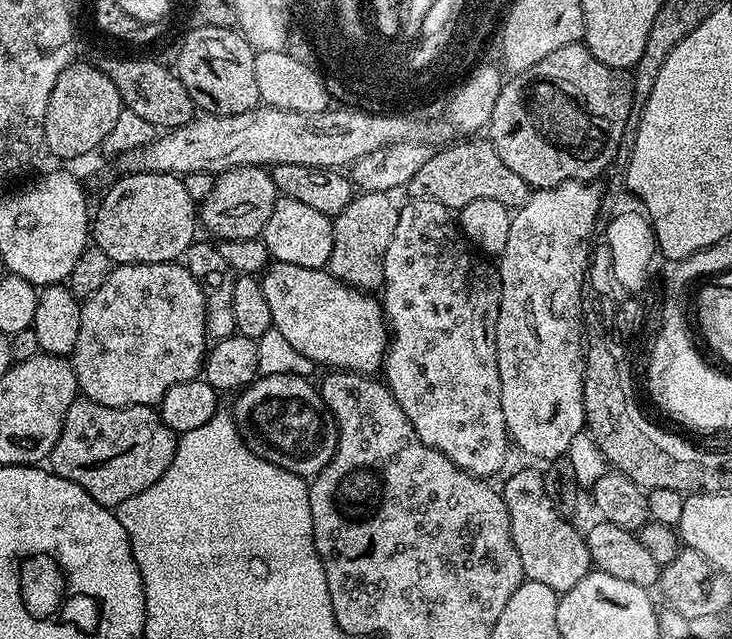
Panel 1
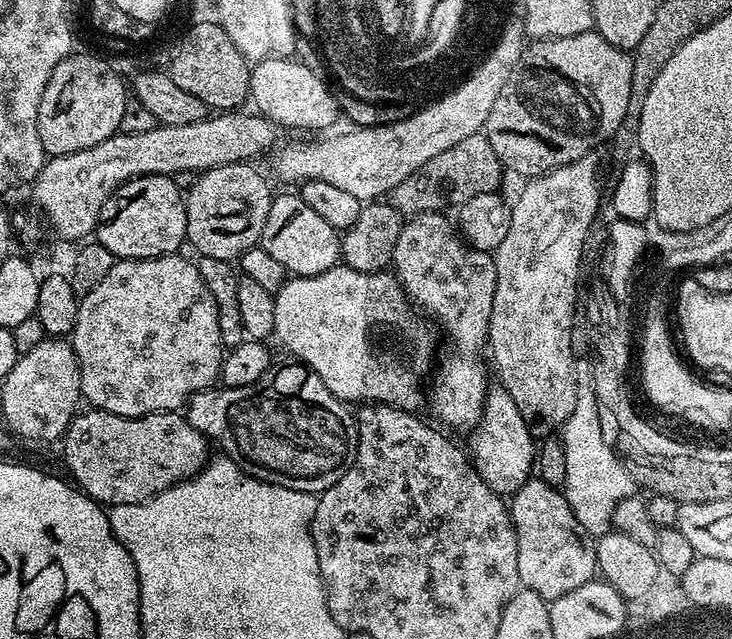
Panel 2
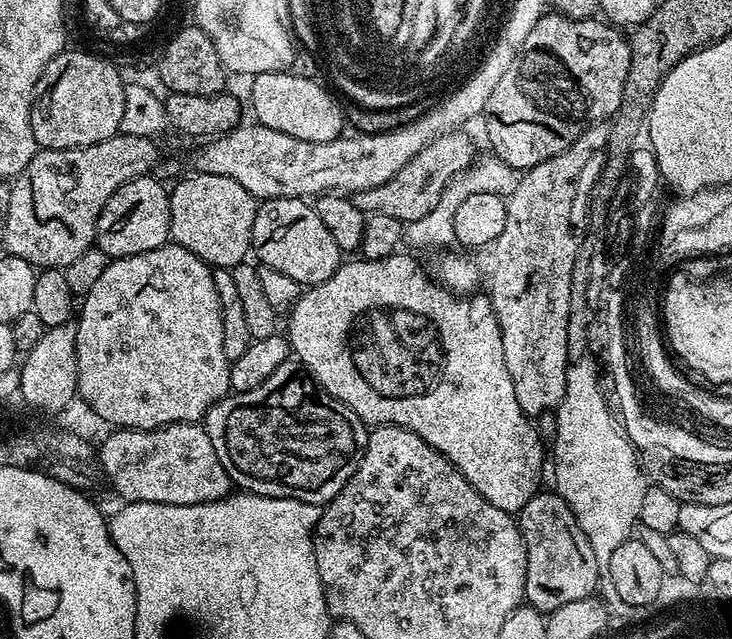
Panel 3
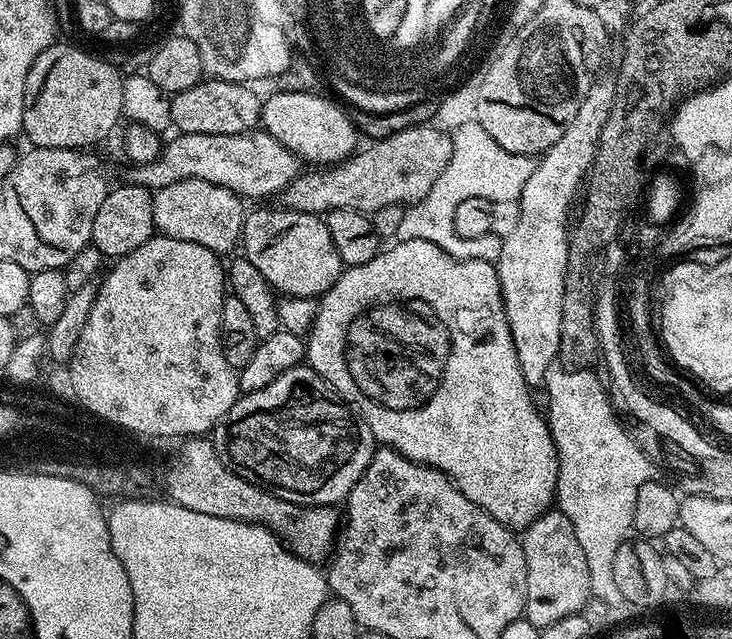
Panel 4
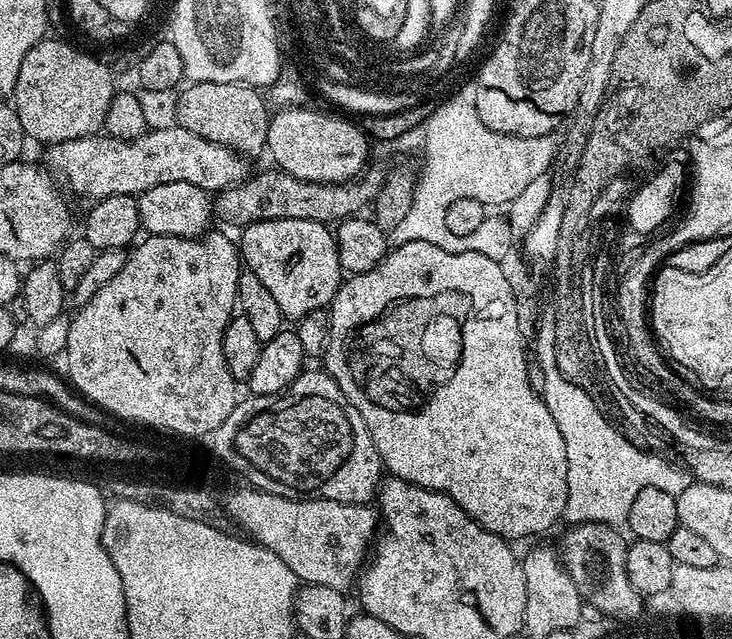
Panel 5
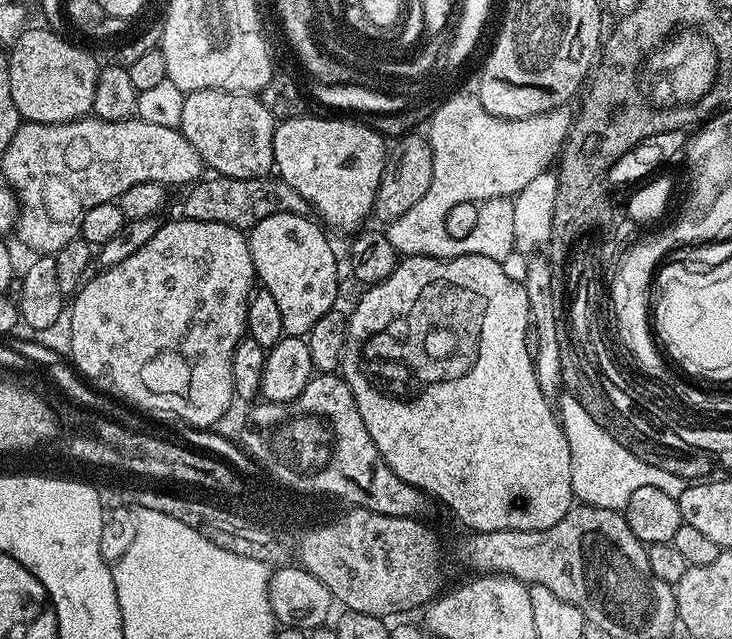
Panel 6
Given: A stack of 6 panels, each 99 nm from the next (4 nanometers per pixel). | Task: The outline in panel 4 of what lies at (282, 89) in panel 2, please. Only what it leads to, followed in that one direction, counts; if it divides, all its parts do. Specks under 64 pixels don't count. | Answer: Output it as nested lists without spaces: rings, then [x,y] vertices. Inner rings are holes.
[[[276,90],[272,97],[265,99],[262,104],[262,128],[286,150],[290,150],[301,161],[312,166],[331,166],[348,159],[357,151],[358,133],[352,124],[352,117],[347,111],[343,112],[332,100],[319,96],[319,91],[285,92]]]

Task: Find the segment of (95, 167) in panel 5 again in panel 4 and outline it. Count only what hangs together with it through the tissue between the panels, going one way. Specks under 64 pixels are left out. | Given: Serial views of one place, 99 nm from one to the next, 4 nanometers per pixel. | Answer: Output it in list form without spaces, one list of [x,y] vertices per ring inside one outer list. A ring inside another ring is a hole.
[[[263,130],[242,134],[183,134],[173,135],[173,140],[163,145],[160,156],[149,164],[135,165],[131,170],[131,183],[155,190],[183,180],[205,180],[214,186],[226,186],[236,196],[260,202],[263,196],[279,197],[290,182],[301,175],[302,161],[278,138]]]

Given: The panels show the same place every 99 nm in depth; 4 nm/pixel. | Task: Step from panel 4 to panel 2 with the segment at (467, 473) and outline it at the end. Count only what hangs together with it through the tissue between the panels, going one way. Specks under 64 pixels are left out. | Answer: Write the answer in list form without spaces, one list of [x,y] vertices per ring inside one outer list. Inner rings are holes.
[[[337,266],[326,270],[322,274],[314,274],[313,276],[292,276],[286,281],[280,289],[274,293],[276,301],[274,302],[274,336],[280,339],[290,351],[293,352],[295,359],[303,364],[308,371],[318,374],[318,378],[322,378],[322,382],[326,386],[326,390],[330,390],[330,394],[334,394],[338,399],[345,402],[353,402],[352,400],[360,400],[359,402],[367,402],[369,404],[389,404],[395,408],[401,408],[410,413],[417,411],[416,407],[426,400],[426,392],[420,383],[433,371],[434,359],[432,355],[436,352],[436,336],[438,332],[435,327],[417,309],[414,307],[407,294],[404,293],[404,287],[396,279],[391,271],[382,272],[363,272],[362,270],[354,270],[347,266]],[[499,386],[489,387],[488,397],[484,399],[484,413],[471,433],[470,459],[490,490],[508,498],[530,479],[538,447],[537,441],[532,441],[532,435],[533,429],[522,418],[518,406],[514,406],[514,398],[510,398],[508,391]]]

